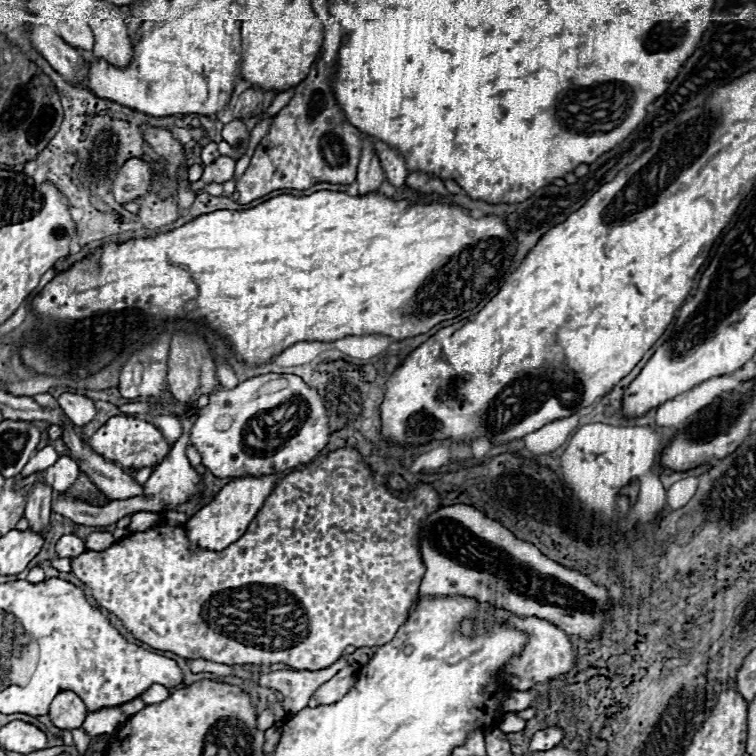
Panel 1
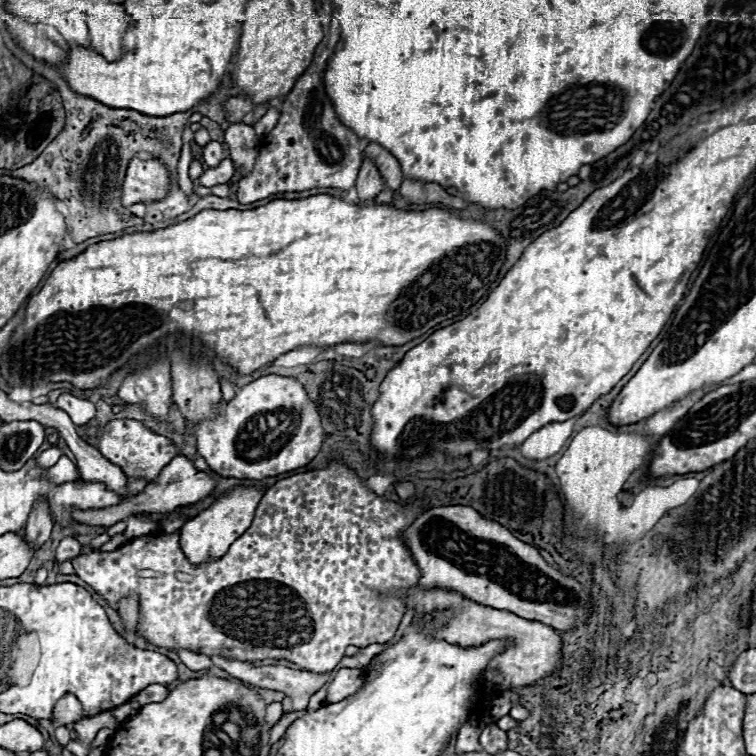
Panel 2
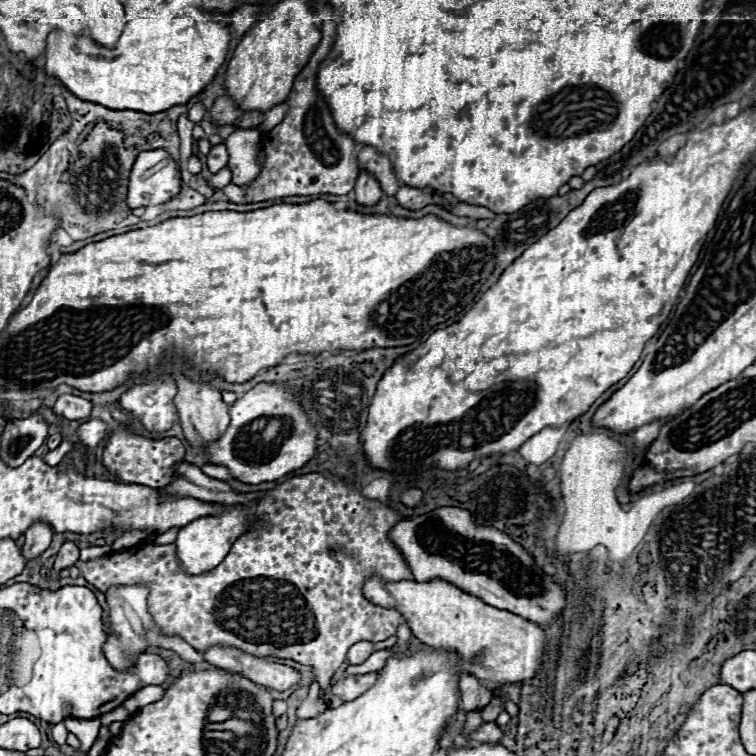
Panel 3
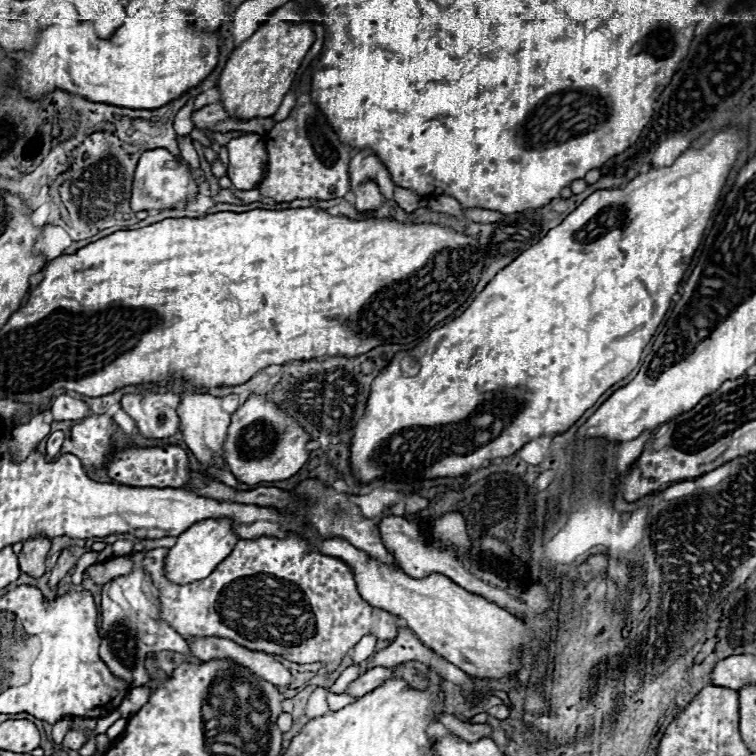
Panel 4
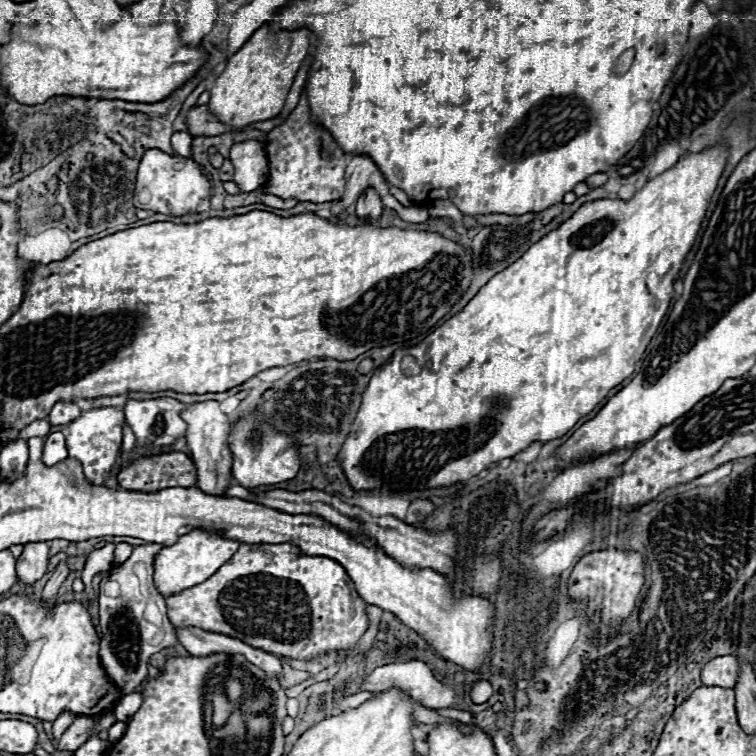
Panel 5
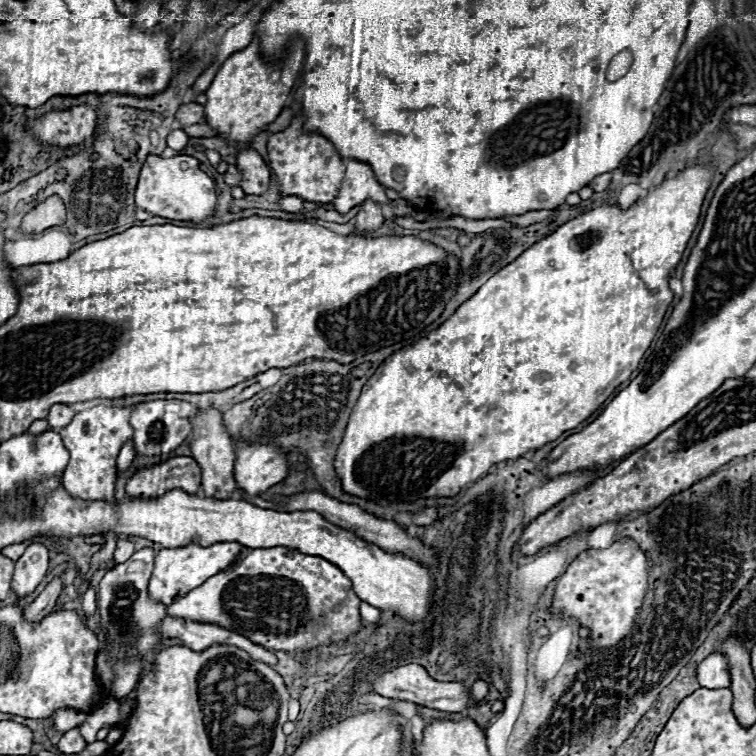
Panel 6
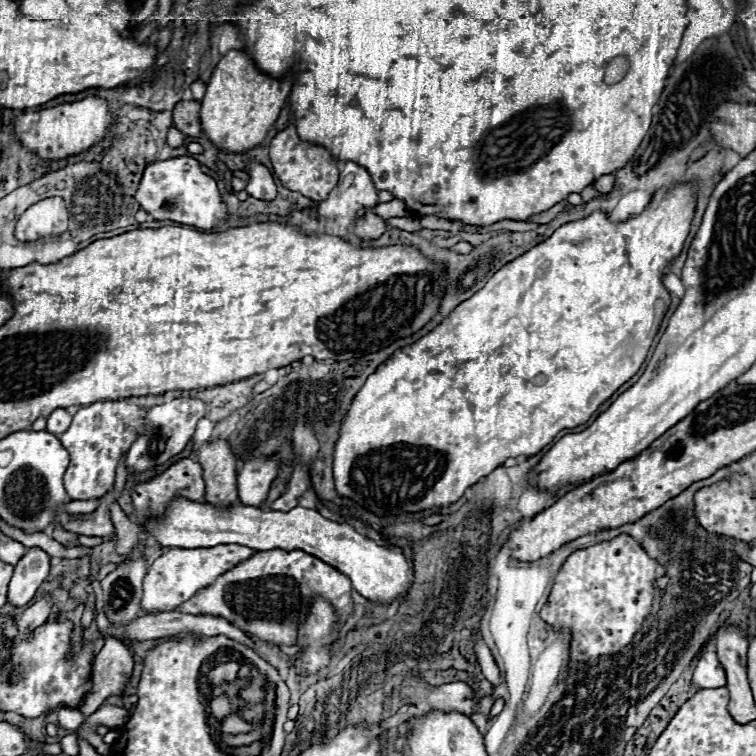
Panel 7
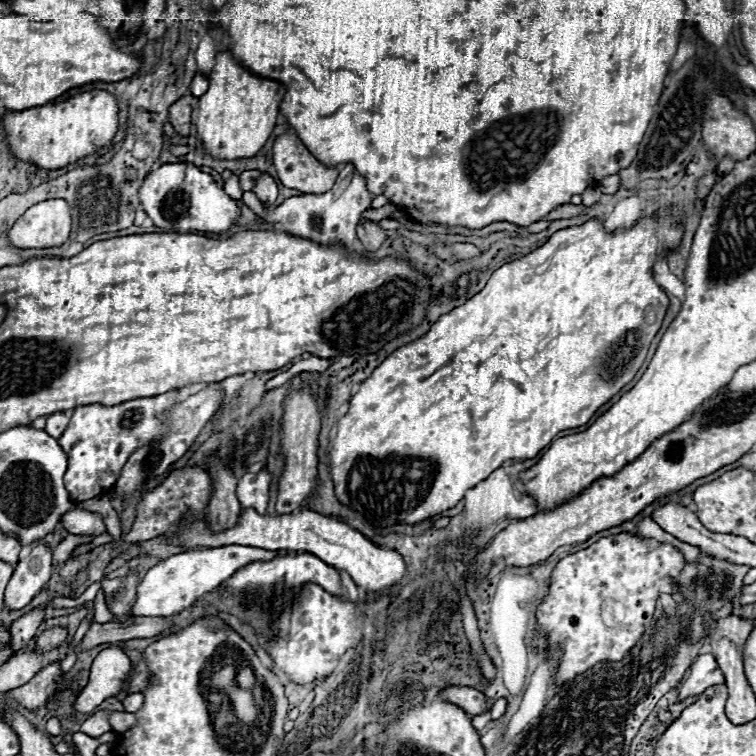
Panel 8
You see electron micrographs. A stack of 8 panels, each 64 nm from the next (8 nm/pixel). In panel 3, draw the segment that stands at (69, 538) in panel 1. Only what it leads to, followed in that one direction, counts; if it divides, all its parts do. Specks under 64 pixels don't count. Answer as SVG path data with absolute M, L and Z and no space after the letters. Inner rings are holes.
M64 542L60 552L58 552L58 556L56 556L56 562L54 562L54 570L52 570L54 576L58 576L64 568L74 566L76 560L78 560L78 548L76 548L76 544L74 542Z

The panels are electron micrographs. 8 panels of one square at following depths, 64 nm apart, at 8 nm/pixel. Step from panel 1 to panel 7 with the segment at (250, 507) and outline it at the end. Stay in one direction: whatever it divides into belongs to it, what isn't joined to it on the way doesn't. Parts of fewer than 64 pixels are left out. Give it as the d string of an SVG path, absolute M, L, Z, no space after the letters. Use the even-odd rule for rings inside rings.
M220 544L214 548L172 548L164 552L148 570L144 578L144 594L142 594L142 610L146 612L172 612L184 602L188 602L198 590L214 584L214 580L236 564L248 560L256 550L240 546L240 544Z

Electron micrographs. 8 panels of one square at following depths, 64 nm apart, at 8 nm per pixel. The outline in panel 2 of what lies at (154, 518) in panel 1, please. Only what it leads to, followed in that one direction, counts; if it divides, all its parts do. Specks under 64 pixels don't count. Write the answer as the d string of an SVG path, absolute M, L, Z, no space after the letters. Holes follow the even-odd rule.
M130 518L126 524L128 524L128 528L124 532L124 542L130 542L130 540L146 536L146 534L154 534L160 528L160 526L156 526L156 522L148 522L144 518Z

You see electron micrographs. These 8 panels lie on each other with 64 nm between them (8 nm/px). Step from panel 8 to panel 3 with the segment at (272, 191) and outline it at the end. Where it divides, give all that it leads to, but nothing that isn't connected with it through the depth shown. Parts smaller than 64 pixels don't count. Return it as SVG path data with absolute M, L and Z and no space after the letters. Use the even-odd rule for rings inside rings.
M234 130L226 138L226 148L230 154L228 168L232 172L232 184L246 186L254 182L262 170L262 142L258 130Z

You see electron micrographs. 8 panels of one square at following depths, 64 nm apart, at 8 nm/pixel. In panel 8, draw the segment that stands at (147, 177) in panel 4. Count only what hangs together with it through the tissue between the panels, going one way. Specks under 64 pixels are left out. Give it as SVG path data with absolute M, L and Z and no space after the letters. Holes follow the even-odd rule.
M186 162L162 164L156 172L152 172L140 188L140 200L146 214L164 232L226 234L242 216L236 200L232 200L210 174L204 174L194 164Z

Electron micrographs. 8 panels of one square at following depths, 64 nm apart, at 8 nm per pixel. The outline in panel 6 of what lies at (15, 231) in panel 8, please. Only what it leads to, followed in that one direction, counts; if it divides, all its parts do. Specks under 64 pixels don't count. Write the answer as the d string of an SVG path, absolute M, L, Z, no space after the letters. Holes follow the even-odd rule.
M50 196L22 218L20 230L22 234L38 234L48 228L62 226L64 222L66 222L64 202L58 196Z

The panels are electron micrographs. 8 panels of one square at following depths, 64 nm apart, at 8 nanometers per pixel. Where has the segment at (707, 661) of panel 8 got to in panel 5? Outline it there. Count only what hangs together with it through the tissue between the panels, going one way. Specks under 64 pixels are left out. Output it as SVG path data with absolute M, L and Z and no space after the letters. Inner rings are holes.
M716 656L712 658L700 672L700 680L704 686L722 686L722 688L734 688L738 678L740 662L734 656Z

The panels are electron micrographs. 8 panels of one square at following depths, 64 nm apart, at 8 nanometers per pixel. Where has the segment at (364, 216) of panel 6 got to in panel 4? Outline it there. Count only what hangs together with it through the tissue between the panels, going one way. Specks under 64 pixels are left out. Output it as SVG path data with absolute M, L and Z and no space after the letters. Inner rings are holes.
M364 182L358 190L356 190L356 210L358 212L374 212L382 206L384 196L378 192L378 186L374 182Z

